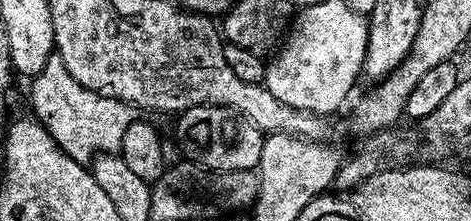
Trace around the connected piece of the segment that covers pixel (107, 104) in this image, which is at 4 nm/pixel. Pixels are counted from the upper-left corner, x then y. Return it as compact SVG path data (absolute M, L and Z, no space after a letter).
M52 52L46 66L33 76L30 87L30 105L33 118L39 120L72 160L89 164L97 154L119 152L126 129L137 122L137 108L116 98L102 97L78 84L66 69L62 57Z

